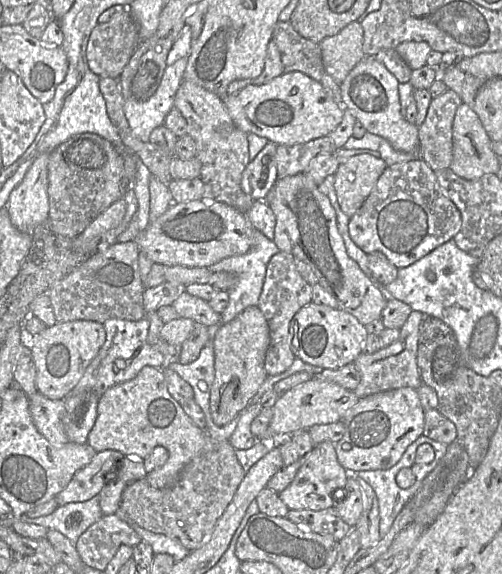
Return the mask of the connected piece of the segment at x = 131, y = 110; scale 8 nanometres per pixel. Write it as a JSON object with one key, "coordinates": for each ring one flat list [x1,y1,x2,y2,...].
{"coordinates":[[183,57,167,65,157,90,147,101,125,101,124,114,134,137,150,142,152,131,164,125,166,116,174,107,175,94,184,80,187,62,188,57]]}

